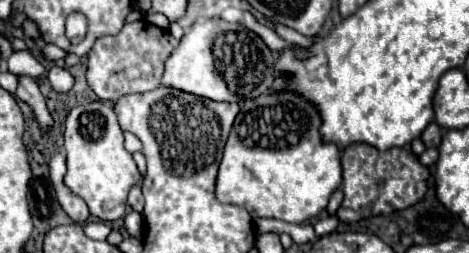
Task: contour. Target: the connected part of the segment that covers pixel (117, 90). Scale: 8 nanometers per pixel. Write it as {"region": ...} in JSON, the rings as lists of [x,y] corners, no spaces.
{"region":[[[145,19],[129,23],[113,37],[101,37],[89,51],[87,85],[101,101],[117,101],[127,93],[145,93],[161,85],[167,57],[177,49],[179,41],[165,29],[159,29]]]}

